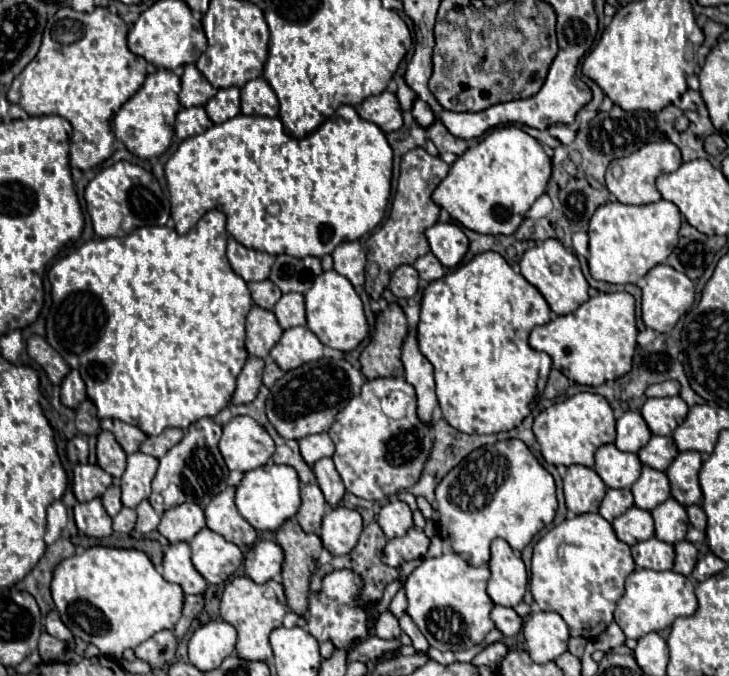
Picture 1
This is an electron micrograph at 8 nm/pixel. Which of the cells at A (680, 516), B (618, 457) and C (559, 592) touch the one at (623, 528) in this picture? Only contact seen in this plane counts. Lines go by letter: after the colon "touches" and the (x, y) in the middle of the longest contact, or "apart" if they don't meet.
A: touches (653, 523)
B: apart
C: touches (617, 536)

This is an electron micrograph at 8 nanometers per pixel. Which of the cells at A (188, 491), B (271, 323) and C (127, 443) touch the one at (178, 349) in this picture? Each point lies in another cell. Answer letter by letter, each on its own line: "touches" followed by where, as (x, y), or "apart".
A: touches (199, 419)
B: touches (245, 332)
C: touches (126, 423)

